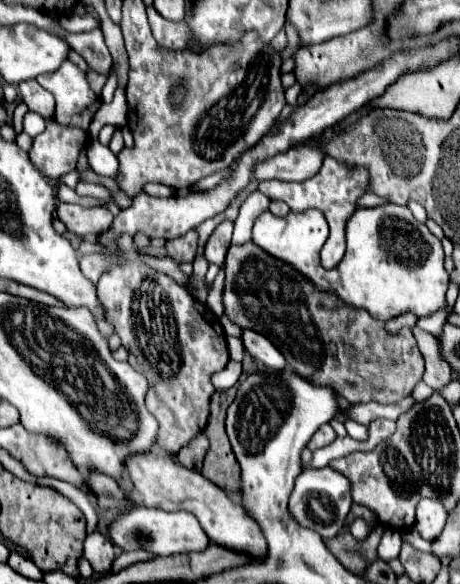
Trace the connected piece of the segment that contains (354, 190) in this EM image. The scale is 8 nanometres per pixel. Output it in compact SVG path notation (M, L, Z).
M325 157L323 167L319 169L319 173L315 177L309 177L301 183L287 183L287 181L261 181L259 183L259 191L263 195L267 195L269 199L281 199L287 201L291 211L305 211L309 207L321 207L321 211L327 217L329 223L330 234L323 246L321 253L321 263L325 269L333 269L345 253L345 225L347 219L353 215L355 211L355 201L365 193L363 189L367 187L367 171L365 169L347 169L341 163L337 163L333 157Z

